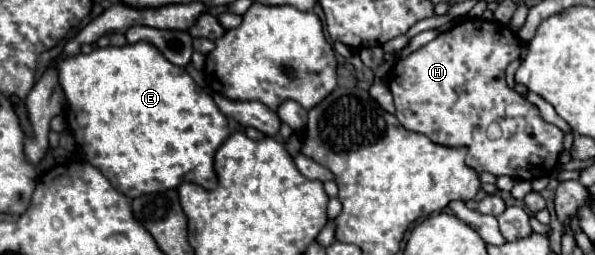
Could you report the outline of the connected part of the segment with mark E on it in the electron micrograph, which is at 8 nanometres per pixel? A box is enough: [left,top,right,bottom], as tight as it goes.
[57,41,231,199]

